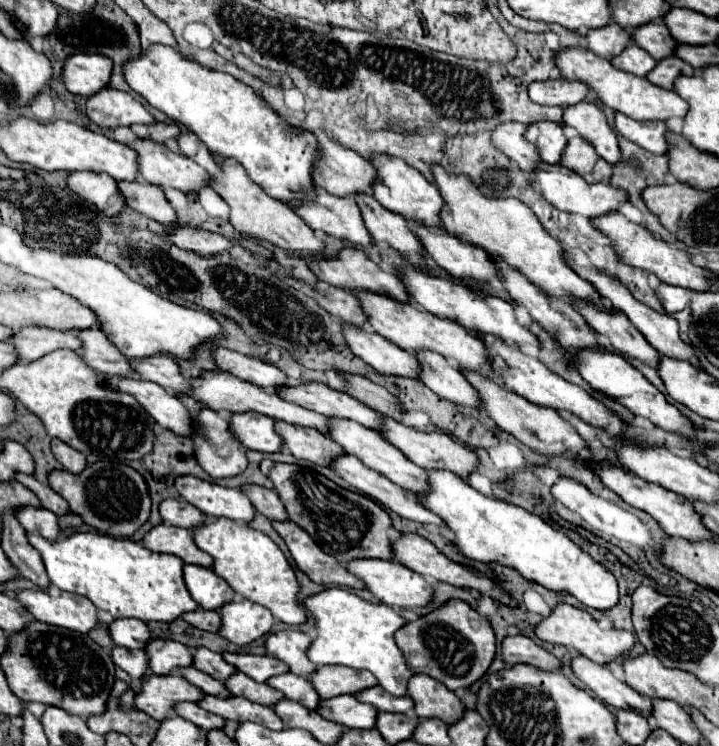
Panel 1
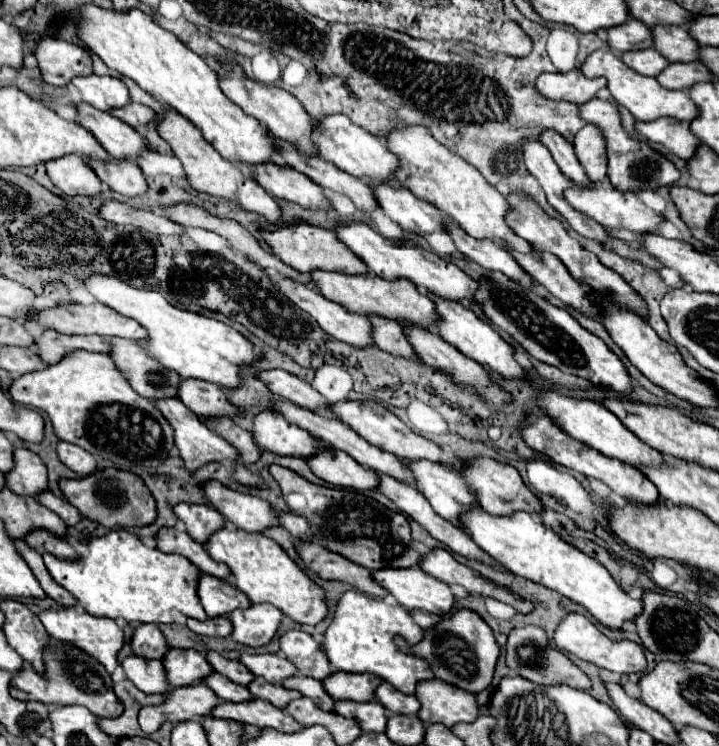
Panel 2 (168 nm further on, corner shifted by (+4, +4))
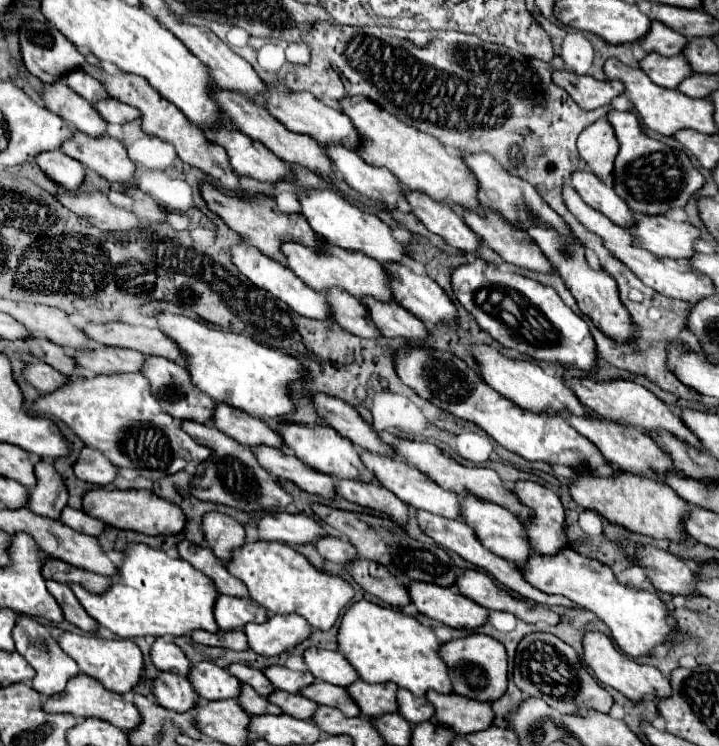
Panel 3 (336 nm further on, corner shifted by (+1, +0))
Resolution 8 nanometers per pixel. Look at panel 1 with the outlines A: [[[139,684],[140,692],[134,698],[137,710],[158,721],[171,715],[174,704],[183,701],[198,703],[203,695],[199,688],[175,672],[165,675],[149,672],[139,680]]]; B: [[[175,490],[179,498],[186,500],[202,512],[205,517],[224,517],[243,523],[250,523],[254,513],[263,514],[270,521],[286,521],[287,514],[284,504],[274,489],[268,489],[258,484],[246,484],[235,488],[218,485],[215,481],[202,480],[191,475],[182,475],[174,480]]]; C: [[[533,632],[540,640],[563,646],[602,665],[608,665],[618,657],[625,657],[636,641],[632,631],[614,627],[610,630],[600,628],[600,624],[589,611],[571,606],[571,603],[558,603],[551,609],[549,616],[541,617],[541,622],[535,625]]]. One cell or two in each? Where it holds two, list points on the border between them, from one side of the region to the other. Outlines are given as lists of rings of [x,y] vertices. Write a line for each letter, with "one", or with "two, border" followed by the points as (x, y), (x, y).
A: one
B: two, border (241, 487), (242, 492), (257, 511)
C: one

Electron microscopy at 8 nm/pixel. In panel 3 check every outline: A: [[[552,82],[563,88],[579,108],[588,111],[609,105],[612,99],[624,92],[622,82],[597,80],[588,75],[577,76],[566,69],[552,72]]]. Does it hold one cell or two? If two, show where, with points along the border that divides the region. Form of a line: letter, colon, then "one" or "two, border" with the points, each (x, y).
A: one

